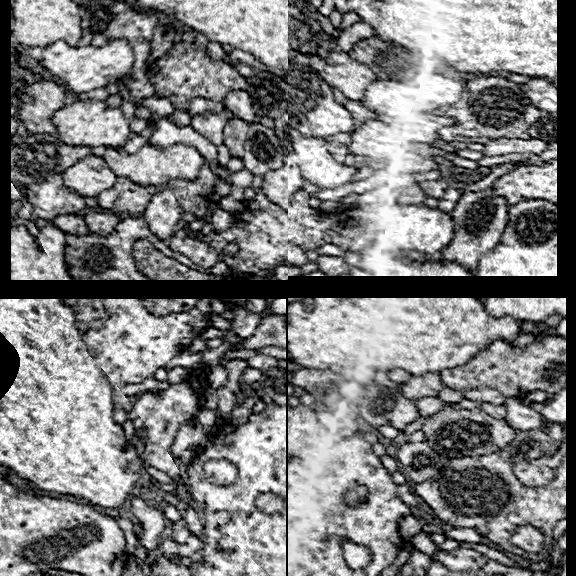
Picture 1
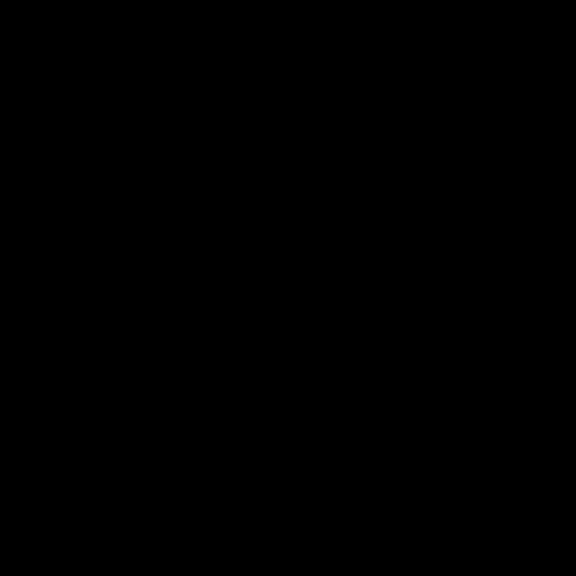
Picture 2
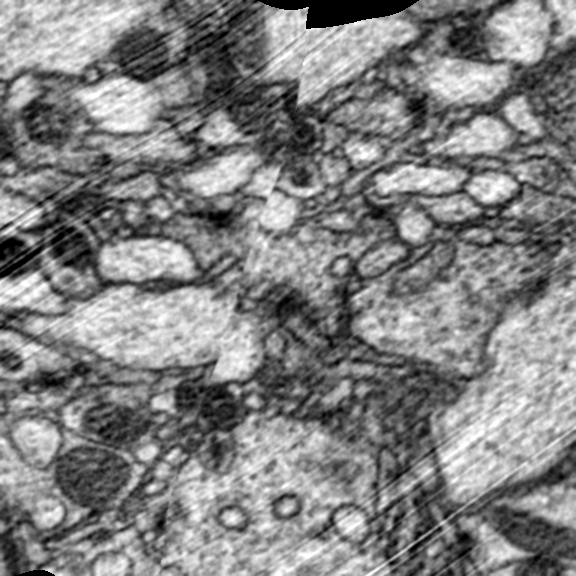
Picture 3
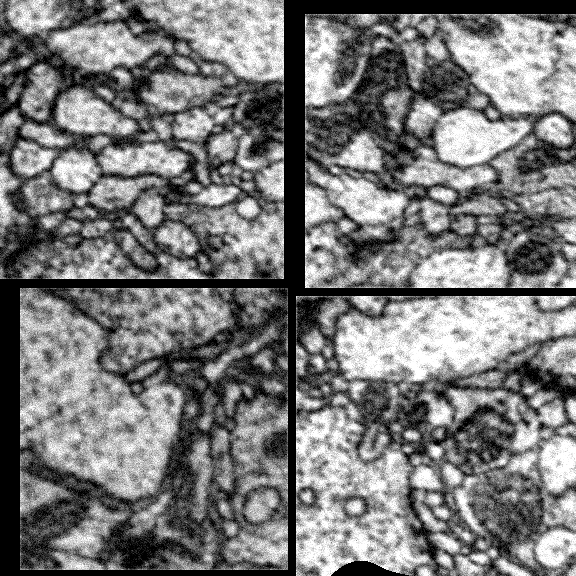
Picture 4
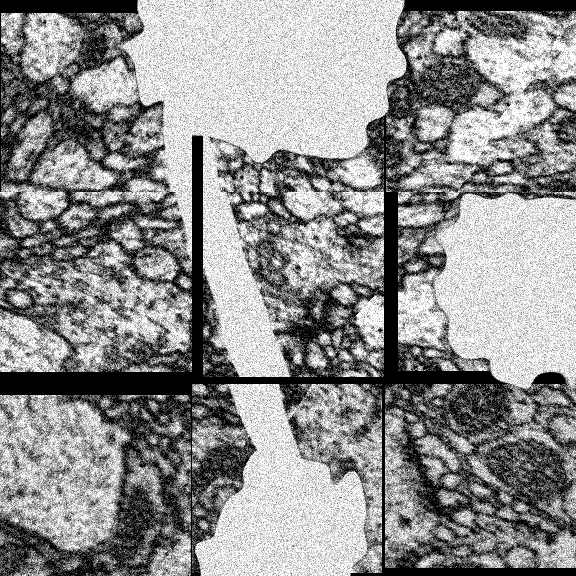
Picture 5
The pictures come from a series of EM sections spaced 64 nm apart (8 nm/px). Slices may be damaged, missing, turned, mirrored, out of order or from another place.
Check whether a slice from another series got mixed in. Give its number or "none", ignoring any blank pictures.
none

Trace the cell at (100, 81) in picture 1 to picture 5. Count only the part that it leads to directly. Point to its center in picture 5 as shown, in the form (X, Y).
(106, 86)

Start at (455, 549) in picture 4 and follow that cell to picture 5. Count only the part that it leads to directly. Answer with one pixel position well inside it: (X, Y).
(451, 499)

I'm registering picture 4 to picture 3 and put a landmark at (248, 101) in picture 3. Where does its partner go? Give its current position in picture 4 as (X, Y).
(339, 122)

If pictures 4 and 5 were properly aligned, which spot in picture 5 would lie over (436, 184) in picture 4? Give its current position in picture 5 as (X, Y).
(439, 188)

